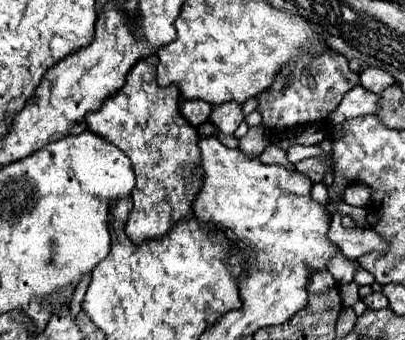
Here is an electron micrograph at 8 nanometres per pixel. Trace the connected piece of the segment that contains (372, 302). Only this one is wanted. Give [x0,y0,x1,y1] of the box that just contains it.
[362,293,388,309]

